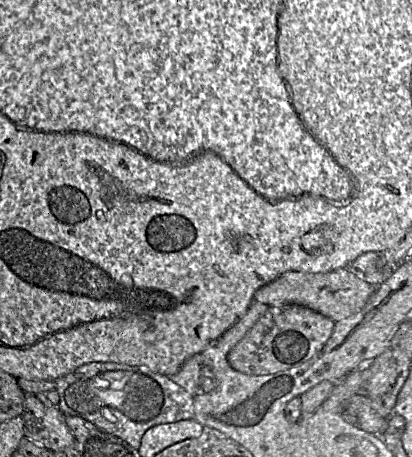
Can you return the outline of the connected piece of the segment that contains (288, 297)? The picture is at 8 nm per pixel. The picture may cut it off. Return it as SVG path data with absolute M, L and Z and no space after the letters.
M338 268L326 273L288 271L260 287L253 299L269 307L299 304L338 322L360 311L376 287L357 277L348 268Z

